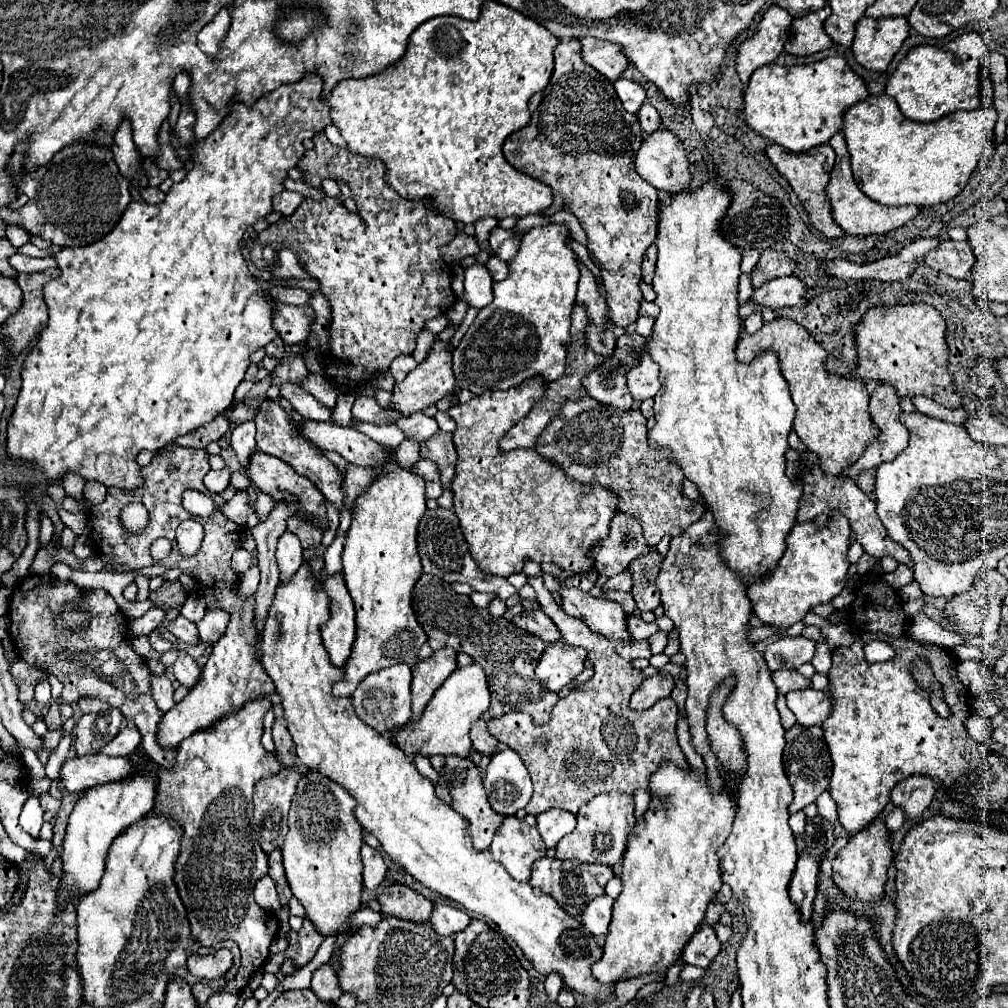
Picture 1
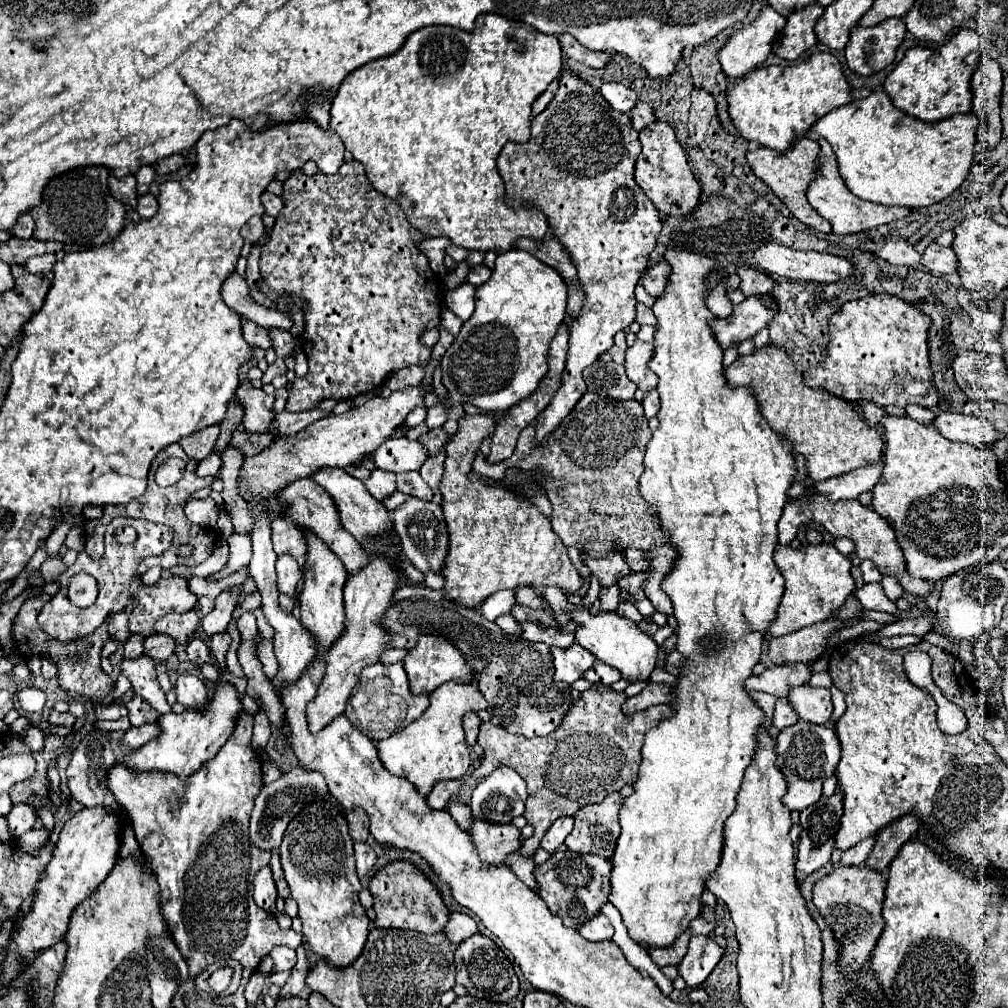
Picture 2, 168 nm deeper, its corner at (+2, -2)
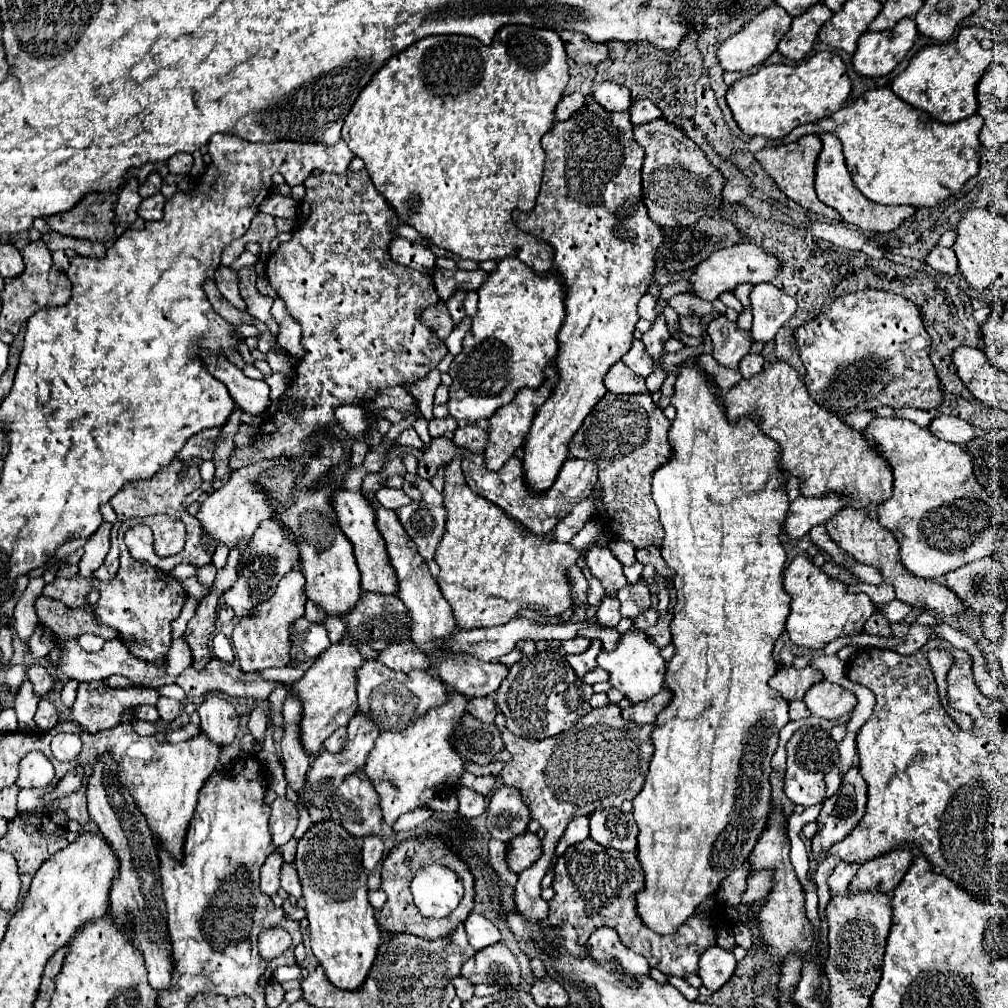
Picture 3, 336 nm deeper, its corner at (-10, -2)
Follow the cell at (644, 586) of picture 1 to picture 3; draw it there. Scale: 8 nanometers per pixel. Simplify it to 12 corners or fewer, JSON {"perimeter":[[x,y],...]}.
{"perimeter":[[640,562],[626,566],[624,576],[628,584],[642,580],[644,566]]}

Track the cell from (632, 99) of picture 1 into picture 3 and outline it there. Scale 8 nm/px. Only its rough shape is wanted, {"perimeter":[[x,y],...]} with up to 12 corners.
{"perimeter":[[614,82],[594,86],[592,98],[610,112],[632,106],[630,90]]}

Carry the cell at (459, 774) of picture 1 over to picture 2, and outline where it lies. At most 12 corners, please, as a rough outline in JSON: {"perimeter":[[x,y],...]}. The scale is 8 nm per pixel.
{"perimeter":[[474,818],[478,856],[494,866],[522,846],[514,824]]}

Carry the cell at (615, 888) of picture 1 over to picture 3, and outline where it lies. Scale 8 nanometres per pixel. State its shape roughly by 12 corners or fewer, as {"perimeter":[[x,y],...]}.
{"perimeter":[[668,976],[670,984],[676,986],[684,998],[696,1000],[698,990],[684,978]]}

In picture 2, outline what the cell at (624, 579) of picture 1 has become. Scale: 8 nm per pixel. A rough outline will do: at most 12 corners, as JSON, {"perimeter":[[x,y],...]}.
{"perimeter":[[618,586],[602,588],[594,612],[616,610],[620,602]]}

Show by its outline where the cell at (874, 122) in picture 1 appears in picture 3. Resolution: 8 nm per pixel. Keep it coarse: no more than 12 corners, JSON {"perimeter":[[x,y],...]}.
{"perimeter":[[874,88],[784,140],[836,134],[876,204],[940,204],[978,174],[980,114],[940,124]]}

